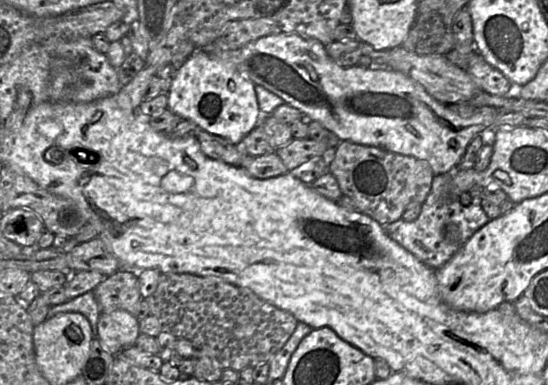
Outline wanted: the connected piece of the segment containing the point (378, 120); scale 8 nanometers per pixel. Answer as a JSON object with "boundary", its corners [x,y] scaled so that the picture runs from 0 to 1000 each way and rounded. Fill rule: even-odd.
{"boundary":[[[538,86],[495,88],[431,130],[405,130],[392,114],[380,117],[370,130],[425,164],[434,184],[465,221],[509,249],[522,270],[547,286],[562,312],[582,317],[611,345],[622,366],[675,377],[777,418],[792,455],[832,442],[859,364],[881,338],[898,332],[911,301],[911,288],[901,278],[869,283],[856,304],[839,301],[814,270],[794,260],[766,218],[735,190],[655,169],[622,171],[599,145],[584,106],[558,101]]]}

